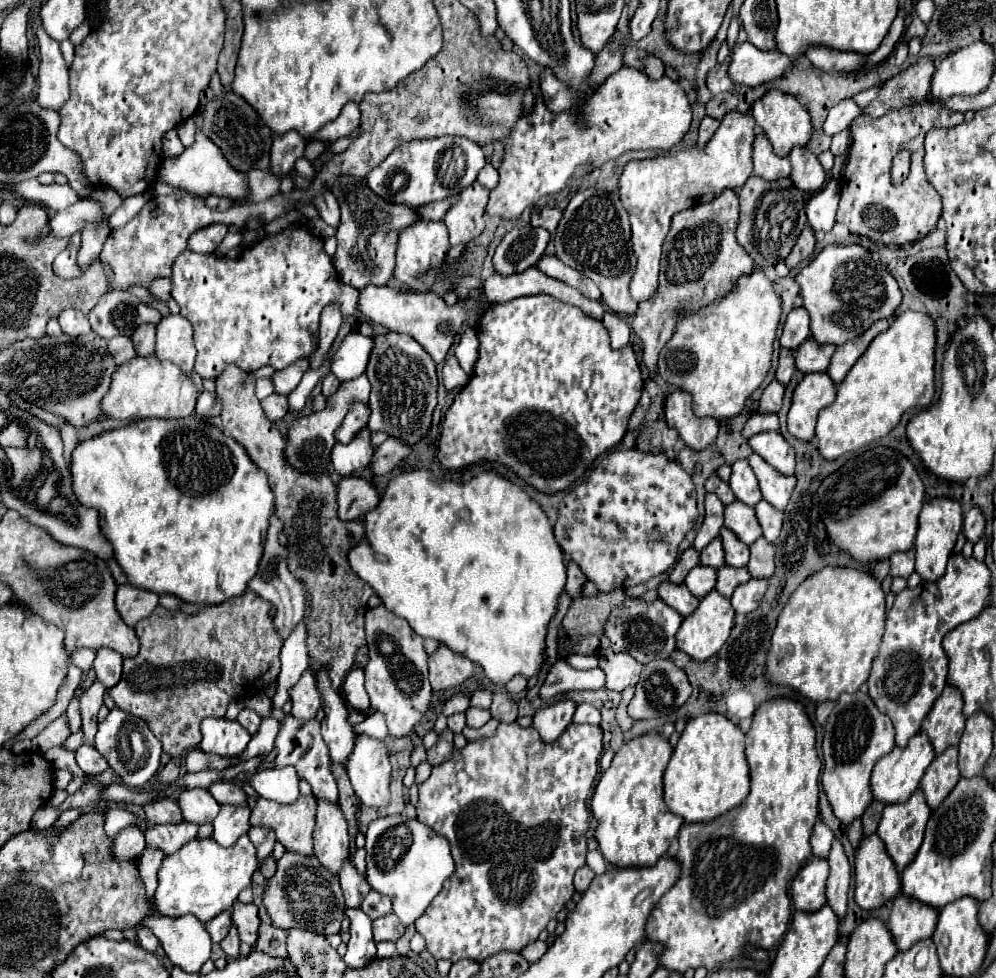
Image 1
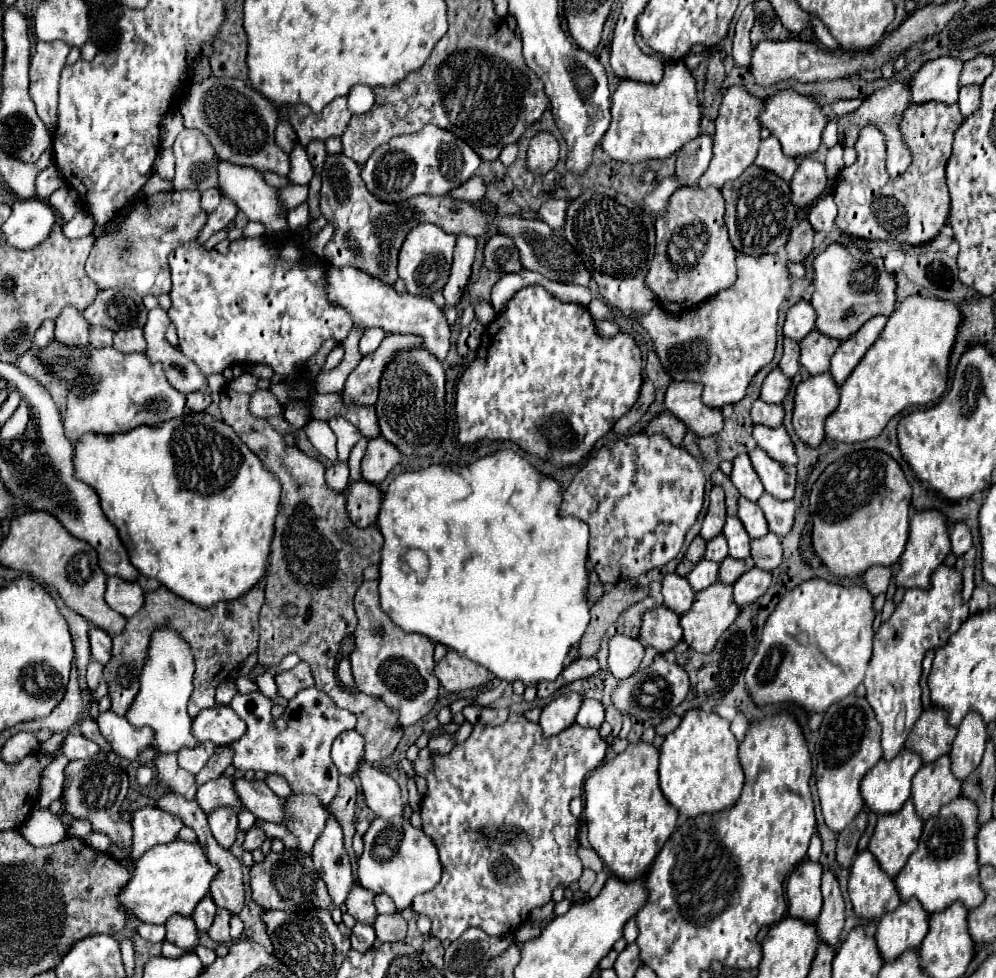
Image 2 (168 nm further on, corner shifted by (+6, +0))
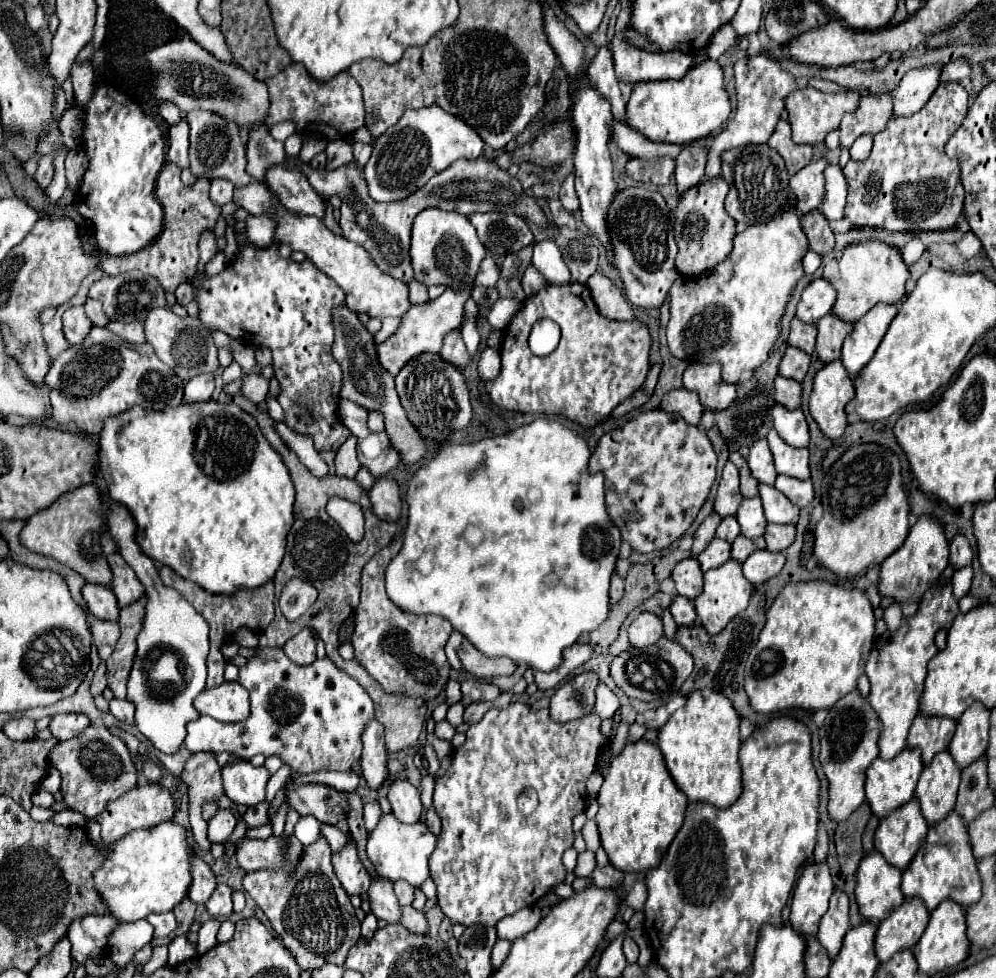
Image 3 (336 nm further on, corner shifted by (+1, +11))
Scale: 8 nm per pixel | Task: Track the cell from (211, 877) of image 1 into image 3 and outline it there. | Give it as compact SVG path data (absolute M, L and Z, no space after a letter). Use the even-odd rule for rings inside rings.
M94 821L86 824L87 835L99 849L105 849L107 861L97 873L93 873L95 889L109 905L111 915L119 921L139 921L149 913L173 911L189 895L191 885L191 859L195 855L193 845L187 839L187 831L173 821L159 823L151 829L133 831L121 841L109 845L100 835L100 825Z

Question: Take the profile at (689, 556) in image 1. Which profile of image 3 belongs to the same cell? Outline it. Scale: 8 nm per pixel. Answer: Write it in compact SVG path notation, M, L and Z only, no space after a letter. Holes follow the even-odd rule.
M711 513L711 515L699 525L699 529L697 529L695 535L693 535L693 549L691 549L691 555L693 555L693 557L697 557L697 555L709 545L709 541L715 537L715 529L717 529L719 523L721 523L721 517L719 517L717 513Z

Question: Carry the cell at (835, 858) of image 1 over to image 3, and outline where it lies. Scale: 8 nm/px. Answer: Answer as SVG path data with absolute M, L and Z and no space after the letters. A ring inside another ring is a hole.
M835 889L829 901L829 911L823 915L817 939L829 953L829 957L835 957L841 949L843 937L849 929L849 899L841 889Z

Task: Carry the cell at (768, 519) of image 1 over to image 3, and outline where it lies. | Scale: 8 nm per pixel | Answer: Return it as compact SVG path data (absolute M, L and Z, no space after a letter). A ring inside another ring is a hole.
M779 475L775 481L775 487L781 489L781 493L785 493L785 497L789 497L789 501L793 501L793 505L799 505L799 509L807 507L813 499L813 485L811 481L799 481L787 475Z

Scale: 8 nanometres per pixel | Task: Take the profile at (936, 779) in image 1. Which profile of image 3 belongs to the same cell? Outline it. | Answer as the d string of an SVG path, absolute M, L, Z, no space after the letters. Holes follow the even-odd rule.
M945 749L923 767L915 797L921 803L921 811L929 825L941 821L953 807L961 781L961 769L957 769L951 753Z

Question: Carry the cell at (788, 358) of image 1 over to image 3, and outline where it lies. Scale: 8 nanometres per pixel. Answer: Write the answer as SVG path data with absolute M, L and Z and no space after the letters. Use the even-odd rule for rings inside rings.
M795 317L791 321L791 333L789 333L787 343L801 349L807 355L811 355L813 349L815 349L815 335L817 335L817 329L815 329L813 323L803 323Z

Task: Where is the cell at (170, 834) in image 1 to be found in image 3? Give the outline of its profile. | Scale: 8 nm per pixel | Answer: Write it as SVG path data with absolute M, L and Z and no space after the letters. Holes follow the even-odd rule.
M147 783L147 785L135 787L133 791L125 793L121 799L109 803L109 807L101 815L97 815L95 821L101 825L101 837L103 837L103 841L117 843L121 837L129 835L131 831L149 829L153 825L171 821L173 815L175 815L175 801L173 801L171 791L163 789L163 787L155 785L155 783Z

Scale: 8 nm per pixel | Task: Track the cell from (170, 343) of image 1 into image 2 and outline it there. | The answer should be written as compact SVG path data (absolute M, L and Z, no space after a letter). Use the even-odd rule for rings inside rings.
M154 308L148 312L148 322L144 326L146 336L146 356L152 364L162 364L168 382L182 394L190 394L200 390L206 384L206 376L200 368L188 360L182 352L178 352L166 340L166 326L168 314L162 308Z

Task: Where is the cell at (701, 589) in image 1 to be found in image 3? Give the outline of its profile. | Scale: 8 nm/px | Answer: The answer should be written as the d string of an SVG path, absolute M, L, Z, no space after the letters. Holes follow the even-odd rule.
M713 539L713 541L705 547L705 551L701 551L699 557L697 557L699 563L701 563L701 571L705 573L705 571L711 571L711 569L721 567L725 561L731 559L729 551L731 551L731 547L729 547L727 541Z

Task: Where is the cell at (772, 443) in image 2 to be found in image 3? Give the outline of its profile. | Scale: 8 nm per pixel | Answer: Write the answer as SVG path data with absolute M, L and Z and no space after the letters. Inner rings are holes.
M781 405L773 407L773 427L779 437L793 447L807 447L809 443L809 429L801 409L785 409Z

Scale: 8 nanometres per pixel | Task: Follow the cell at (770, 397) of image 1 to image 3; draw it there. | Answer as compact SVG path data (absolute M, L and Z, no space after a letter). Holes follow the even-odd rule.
M787 347L779 365L779 375L785 379L801 381L809 369L809 355L795 347Z

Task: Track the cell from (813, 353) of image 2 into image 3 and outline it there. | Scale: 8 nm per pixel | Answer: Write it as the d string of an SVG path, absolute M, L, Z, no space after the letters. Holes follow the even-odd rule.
M833 313L819 319L817 321L817 345L815 345L815 353L817 353L819 361L831 363L831 361L839 359L841 345L851 329L853 329L853 325L841 321Z

